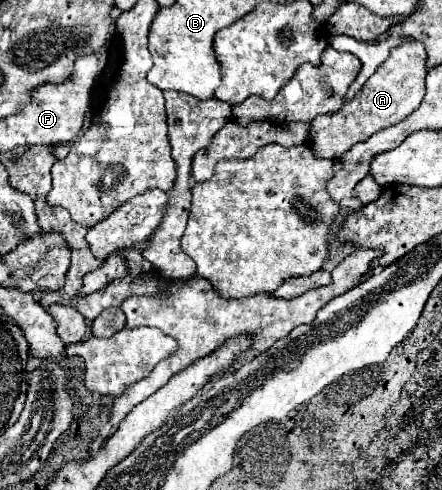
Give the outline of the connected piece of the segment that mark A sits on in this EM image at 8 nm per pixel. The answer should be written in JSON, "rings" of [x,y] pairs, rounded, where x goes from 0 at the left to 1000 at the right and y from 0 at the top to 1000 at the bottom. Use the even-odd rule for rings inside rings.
{"rings":[[[914,86],[882,102],[882,114],[869,131],[851,139],[851,147],[828,163],[814,188],[783,208],[765,229],[747,229],[742,237],[715,237],[701,249],[706,269],[697,269],[697,298],[706,298],[710,318],[760,327],[787,302],[810,290],[824,290],[846,269],[887,257],[914,245],[932,224],[941,224],[964,188],[964,106],[950,86]]]}

